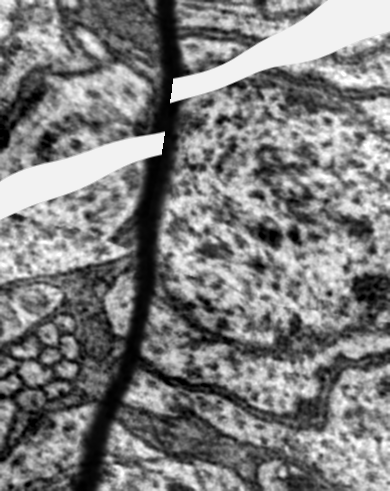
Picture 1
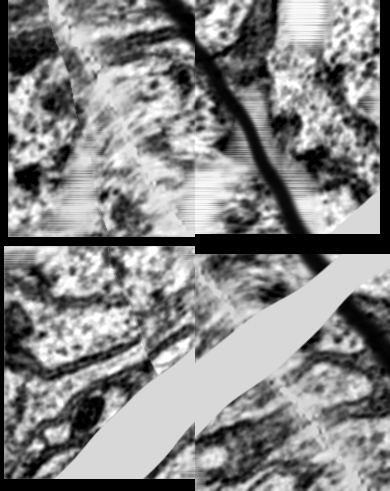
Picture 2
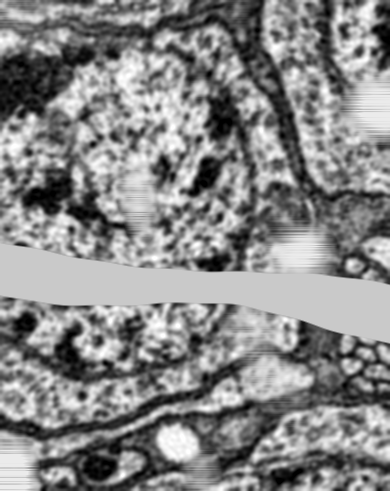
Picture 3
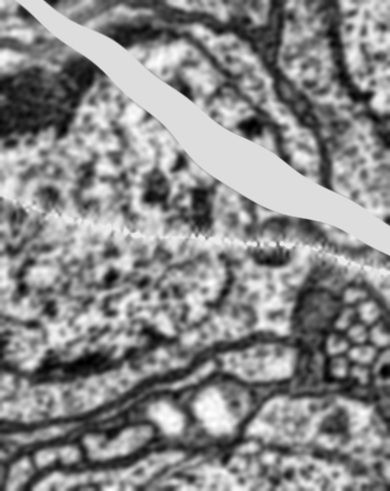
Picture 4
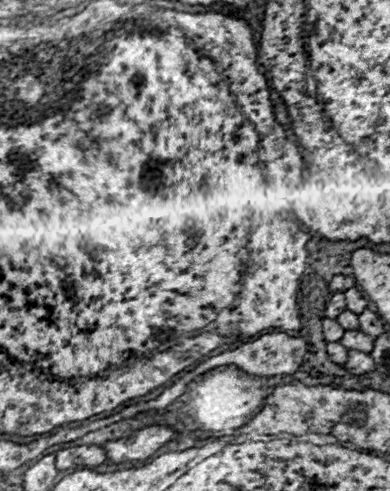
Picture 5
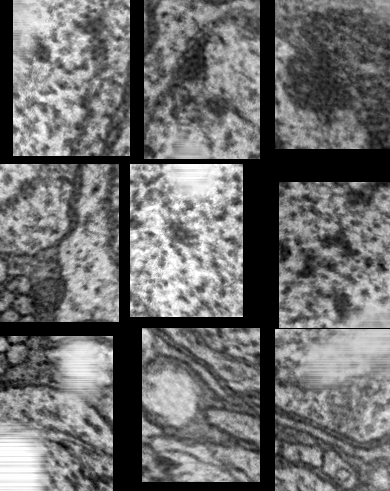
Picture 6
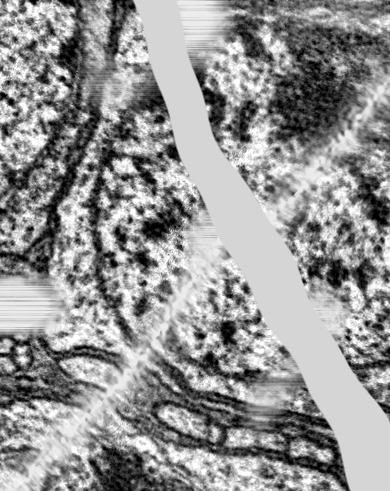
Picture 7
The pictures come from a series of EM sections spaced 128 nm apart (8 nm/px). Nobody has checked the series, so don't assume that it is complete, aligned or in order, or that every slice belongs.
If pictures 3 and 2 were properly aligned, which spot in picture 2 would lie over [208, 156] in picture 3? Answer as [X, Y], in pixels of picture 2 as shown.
[214, 158]

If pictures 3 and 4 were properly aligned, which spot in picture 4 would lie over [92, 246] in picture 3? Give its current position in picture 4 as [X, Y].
[60, 281]

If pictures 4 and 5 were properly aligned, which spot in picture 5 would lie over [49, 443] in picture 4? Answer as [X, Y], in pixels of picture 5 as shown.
[64, 453]

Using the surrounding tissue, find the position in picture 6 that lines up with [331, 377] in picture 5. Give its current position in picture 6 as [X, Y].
[18, 379]

